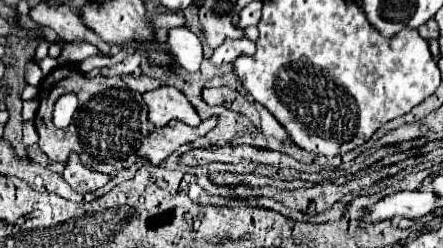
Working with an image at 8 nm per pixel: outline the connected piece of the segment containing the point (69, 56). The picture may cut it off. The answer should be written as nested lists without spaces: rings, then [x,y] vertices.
[[[66,43],[62,53],[60,53],[60,57],[58,57],[58,63],[60,65],[64,65],[64,63],[80,63],[86,57],[94,57],[94,55],[100,55],[94,45],[88,45],[88,43],[72,45],[72,43]]]

